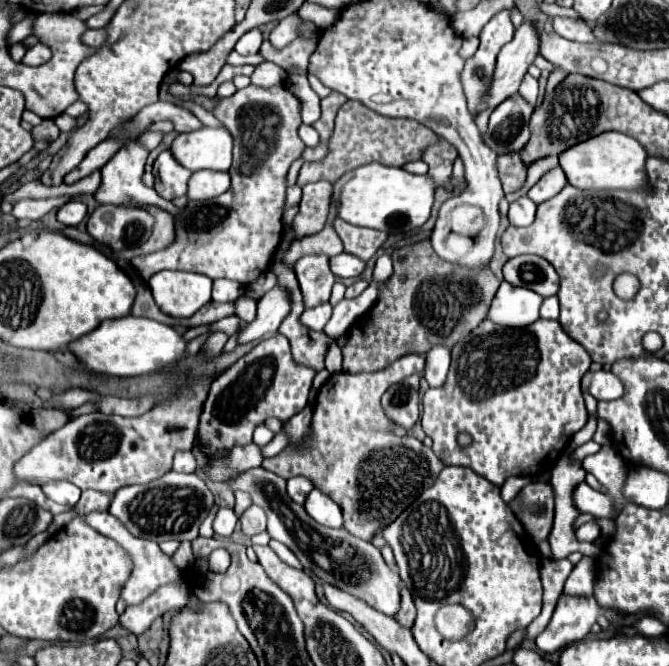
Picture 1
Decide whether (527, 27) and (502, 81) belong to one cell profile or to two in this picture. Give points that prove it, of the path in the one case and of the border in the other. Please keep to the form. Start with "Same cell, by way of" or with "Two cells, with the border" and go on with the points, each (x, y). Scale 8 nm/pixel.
Same cell, by way of (515, 61), (504, 81)

